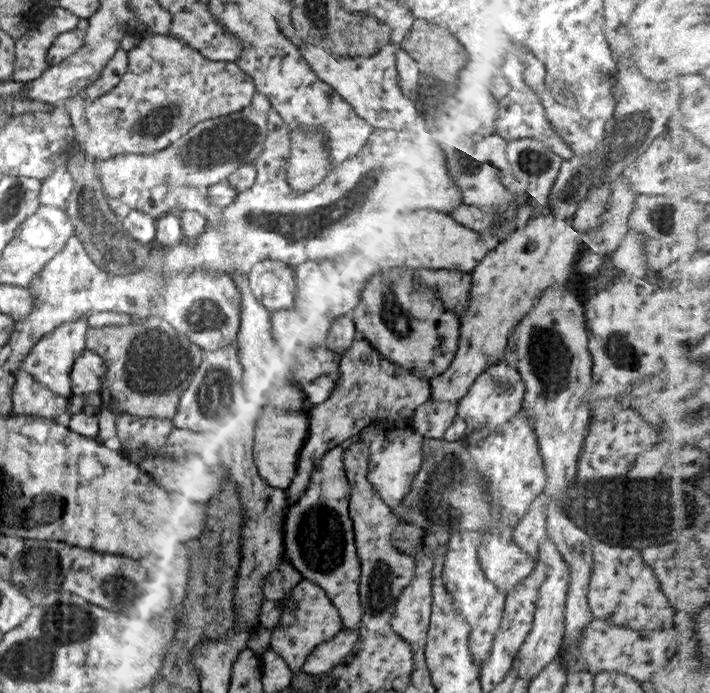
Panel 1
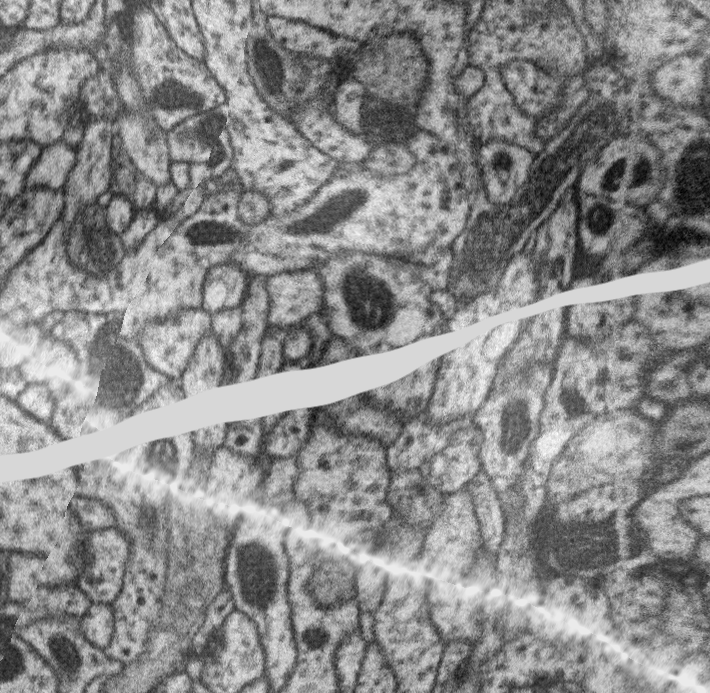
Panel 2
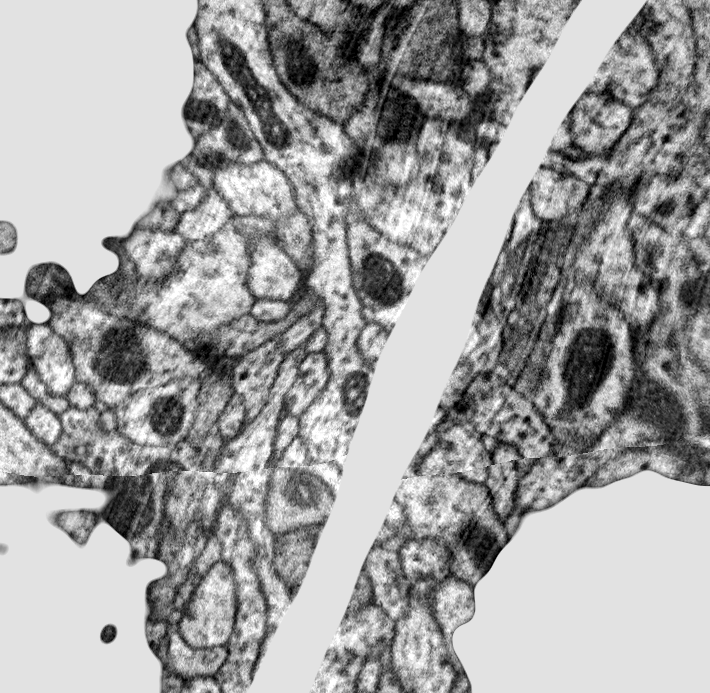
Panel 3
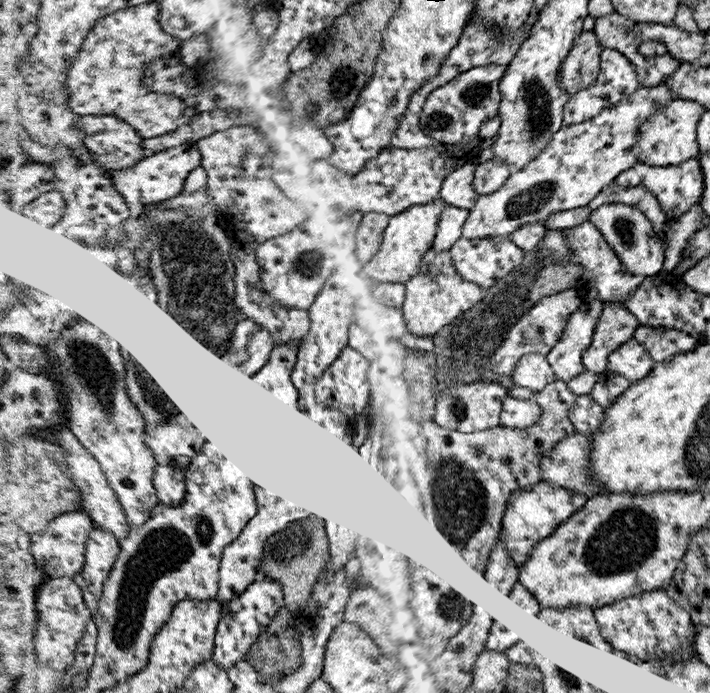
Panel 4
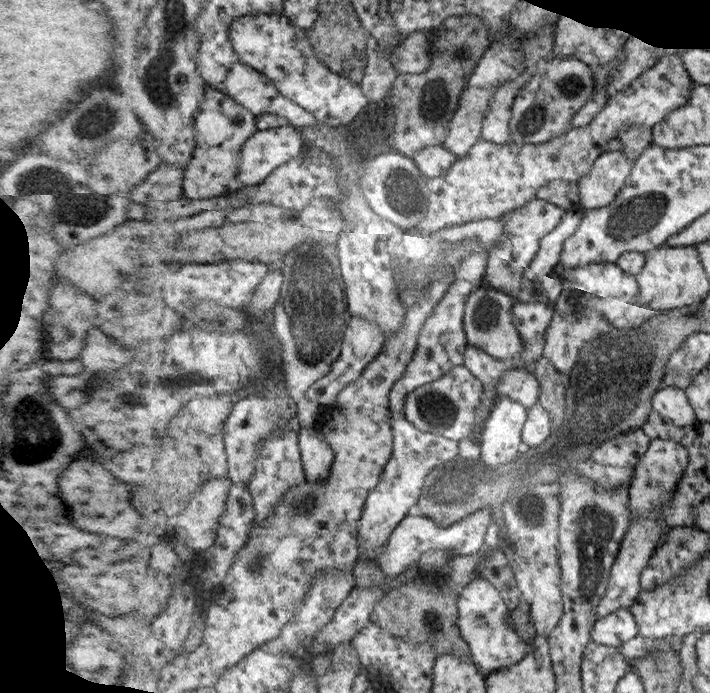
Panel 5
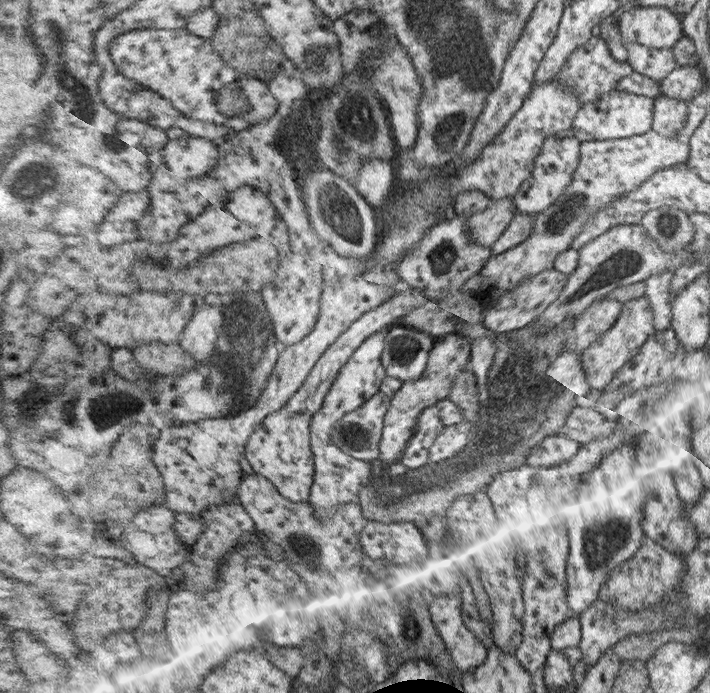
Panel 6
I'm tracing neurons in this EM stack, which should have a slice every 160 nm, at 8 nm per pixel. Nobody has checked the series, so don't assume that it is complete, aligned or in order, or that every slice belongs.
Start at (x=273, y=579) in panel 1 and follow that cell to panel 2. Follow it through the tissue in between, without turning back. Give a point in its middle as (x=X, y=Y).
(x=216, y=613)

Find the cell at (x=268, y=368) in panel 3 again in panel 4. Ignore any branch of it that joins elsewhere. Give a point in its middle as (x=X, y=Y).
(x=463, y=484)

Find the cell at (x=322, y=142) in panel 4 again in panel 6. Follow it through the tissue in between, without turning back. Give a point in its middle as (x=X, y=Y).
(x=376, y=182)

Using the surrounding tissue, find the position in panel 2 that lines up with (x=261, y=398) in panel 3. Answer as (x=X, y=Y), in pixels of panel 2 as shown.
(x=252, y=457)

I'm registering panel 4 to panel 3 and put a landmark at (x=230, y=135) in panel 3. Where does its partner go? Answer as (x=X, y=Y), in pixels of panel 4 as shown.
(x=429, y=138)

